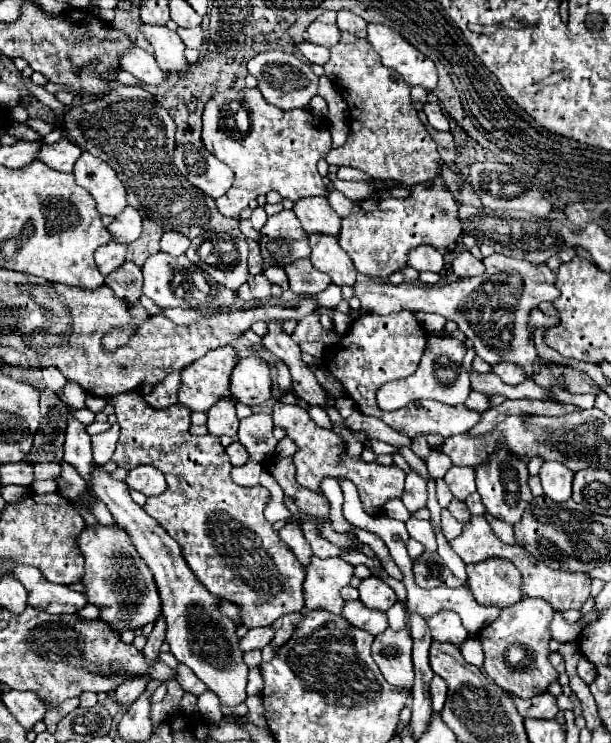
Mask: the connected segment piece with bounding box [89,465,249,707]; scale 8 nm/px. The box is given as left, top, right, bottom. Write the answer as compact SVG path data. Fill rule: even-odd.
M99 465L93 471L93 483L89 483L93 495L97 495L115 517L115 523L123 527L133 539L139 555L145 559L149 569L153 571L155 583L159 587L159 595L163 601L163 617L167 621L167 643L175 659L187 665L217 697L223 705L235 707L247 699L247 671L249 667L243 661L243 651L239 647L241 637L237 633L237 625L231 619L225 619L217 611L217 599L211 595L201 581L193 575L189 565L181 555L181 547L175 539L171 539L157 521L153 521L131 497L129 487L123 481L115 481L109 473L105 473Z

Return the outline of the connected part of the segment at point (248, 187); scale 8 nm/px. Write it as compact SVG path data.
M229 87L213 93L205 103L201 139L217 159L235 171L233 187L217 199L217 209L225 217L239 217L249 207L249 201L269 191L277 191L291 201L327 195L317 161L333 149L331 133L327 123L317 119L309 109L281 111L263 99L259 87L241 91Z

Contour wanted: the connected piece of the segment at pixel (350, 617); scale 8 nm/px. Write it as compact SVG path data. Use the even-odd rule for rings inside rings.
M345 601L343 607L343 617L357 629L363 629L371 635L379 635L385 631L387 625L387 615L383 611L373 611L367 609L361 601Z

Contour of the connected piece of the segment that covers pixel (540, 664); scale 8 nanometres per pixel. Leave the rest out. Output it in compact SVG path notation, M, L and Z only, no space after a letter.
M521 599L513 607L505 607L491 625L477 633L477 639L483 645L485 661L483 671L499 685L503 691L513 693L521 699L535 697L545 693L559 673L549 663L549 623L555 615L555 609L543 599Z

